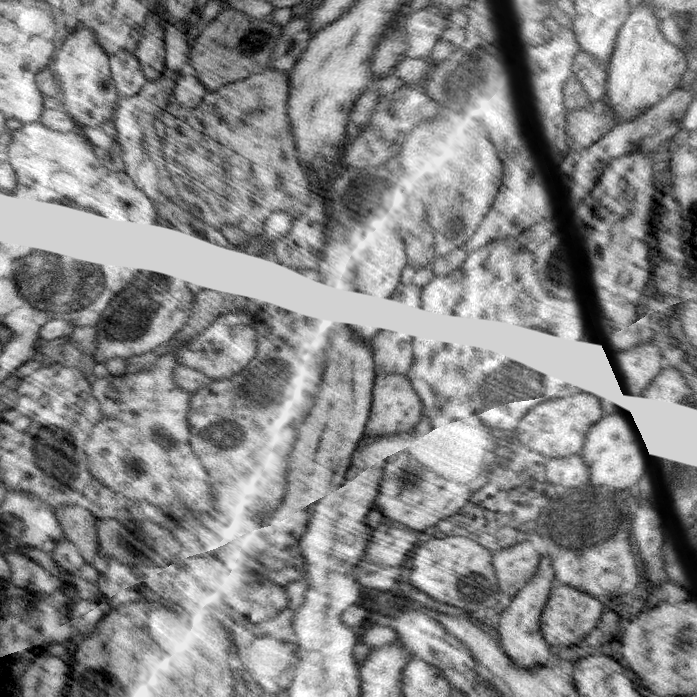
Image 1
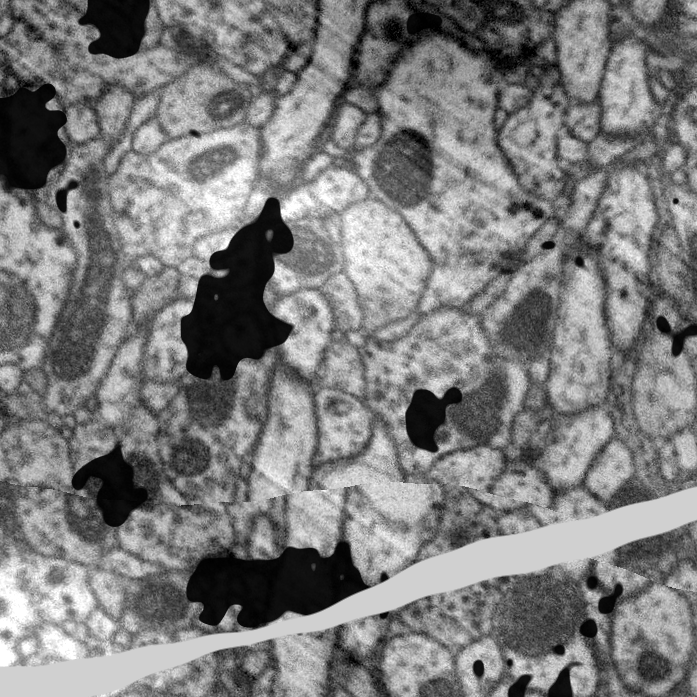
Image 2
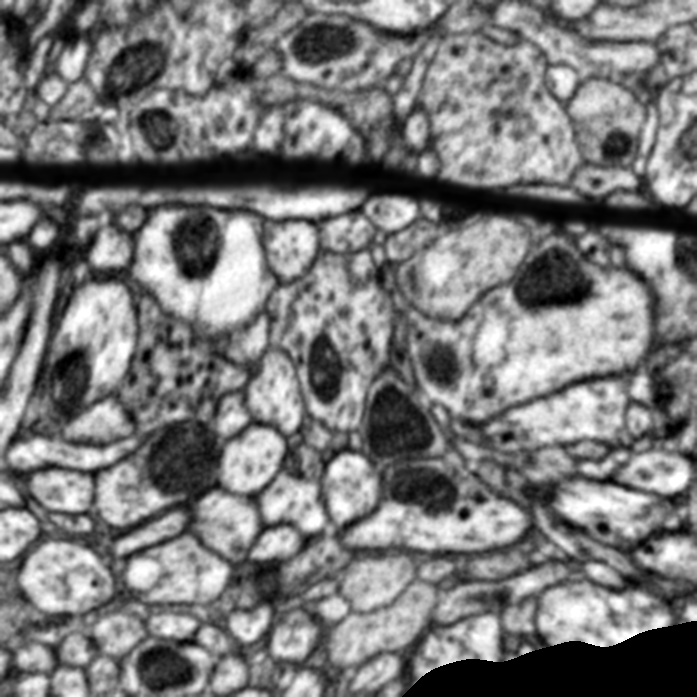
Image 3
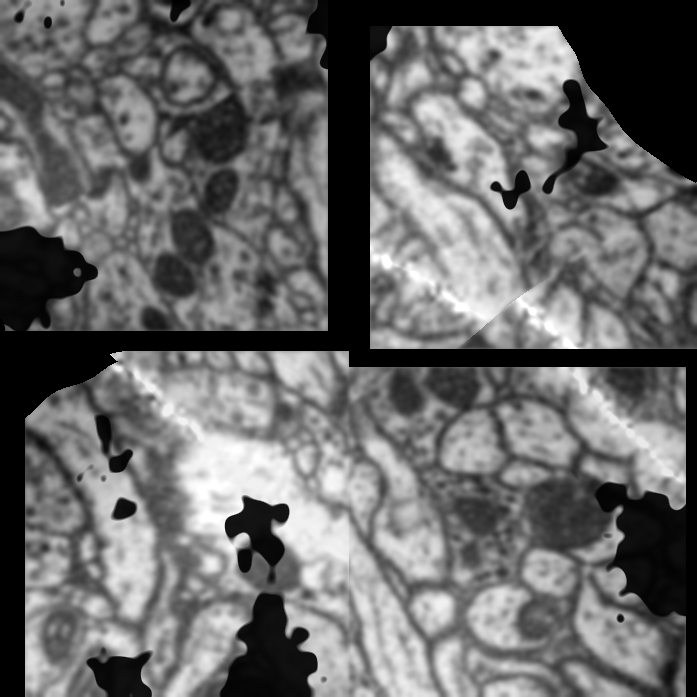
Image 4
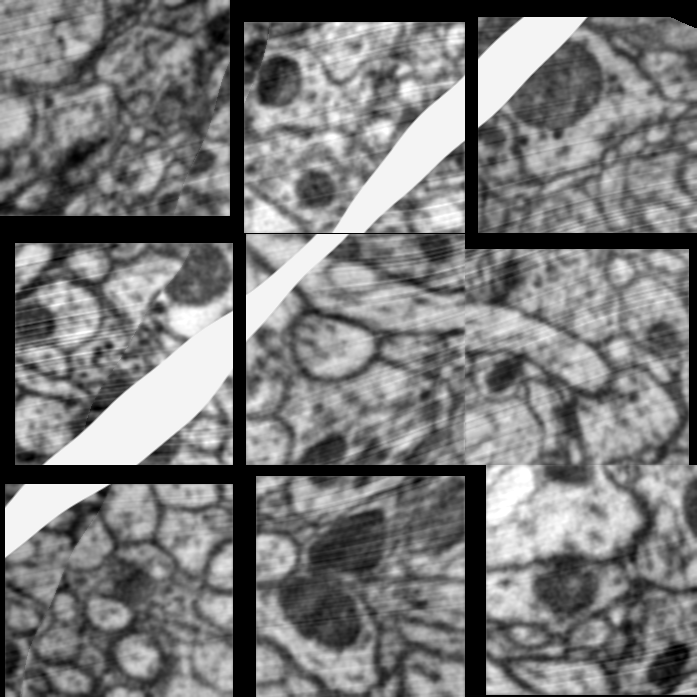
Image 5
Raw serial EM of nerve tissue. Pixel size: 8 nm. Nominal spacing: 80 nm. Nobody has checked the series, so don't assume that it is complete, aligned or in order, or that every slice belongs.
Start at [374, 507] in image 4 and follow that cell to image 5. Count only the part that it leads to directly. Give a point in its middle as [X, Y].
[332, 346]

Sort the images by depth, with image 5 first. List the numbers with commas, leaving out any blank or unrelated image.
5, 3, 1, 2, 4

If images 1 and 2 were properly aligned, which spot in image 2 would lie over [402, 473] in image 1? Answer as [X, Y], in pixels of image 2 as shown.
[359, 529]

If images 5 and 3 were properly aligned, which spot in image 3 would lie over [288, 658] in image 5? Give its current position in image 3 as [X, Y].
[415, 552]

